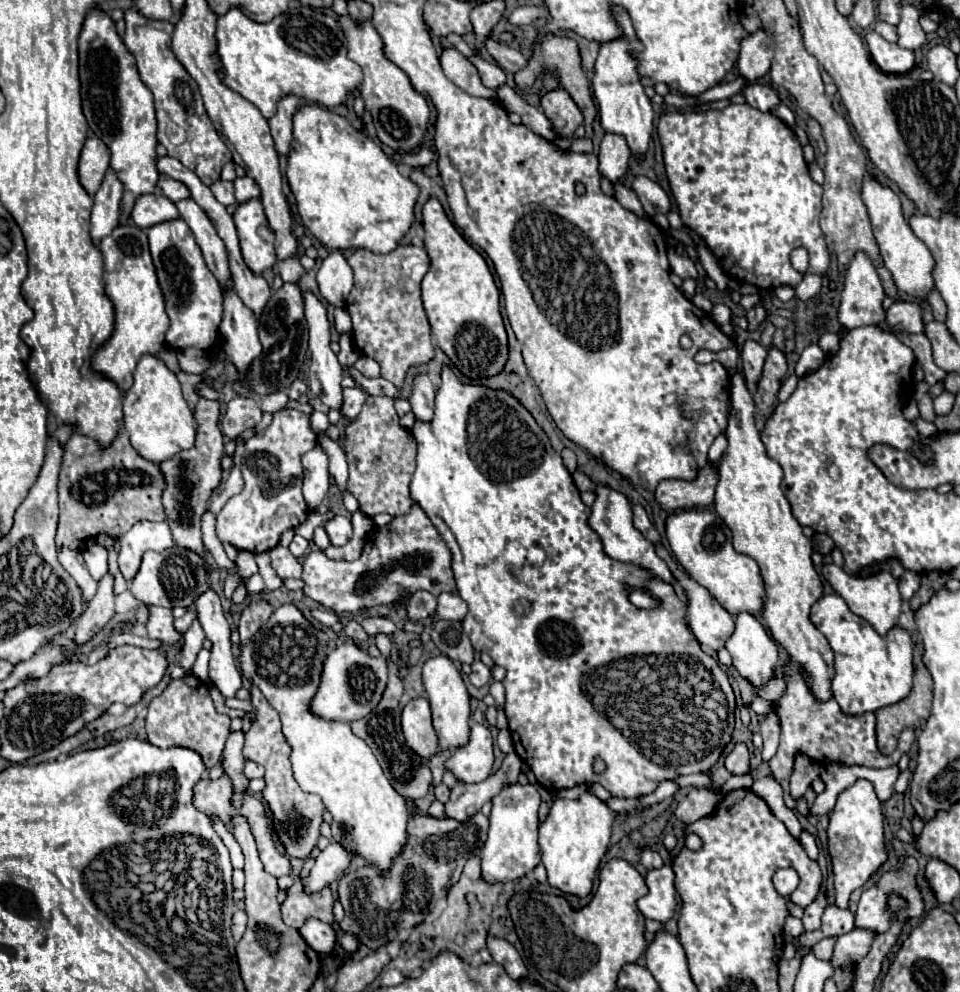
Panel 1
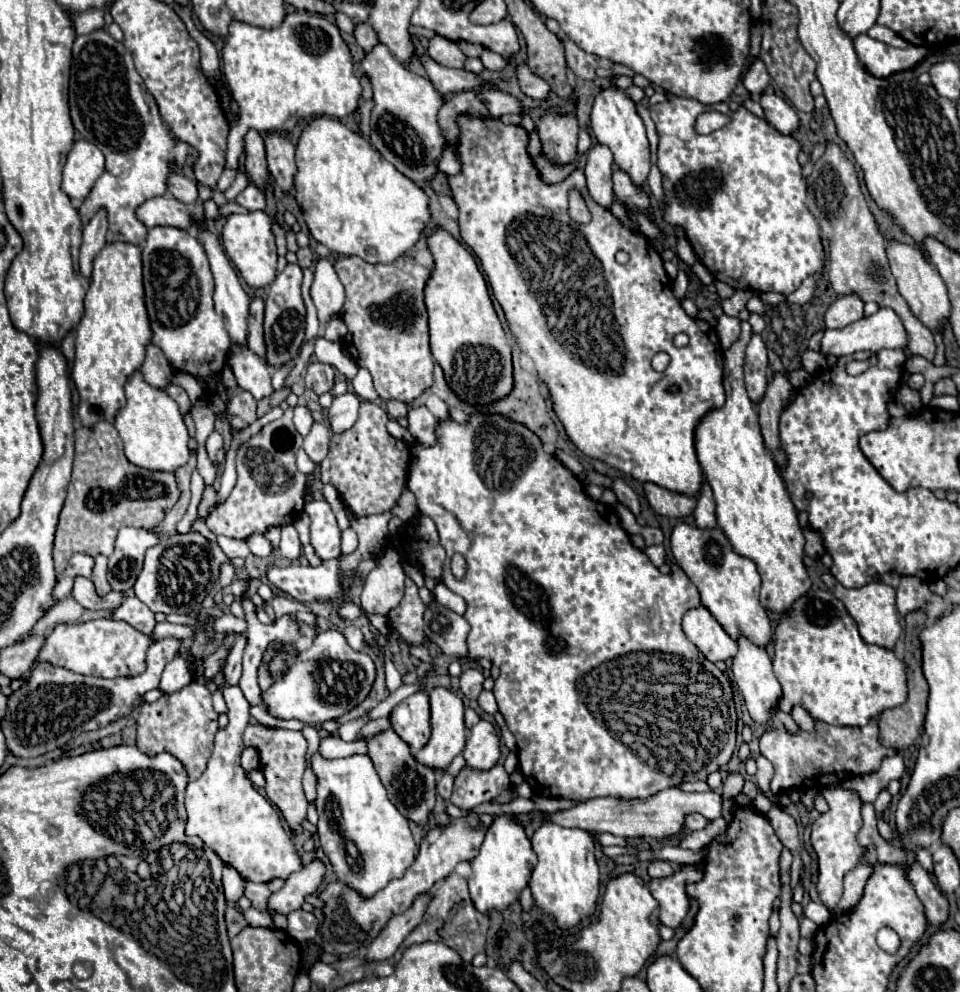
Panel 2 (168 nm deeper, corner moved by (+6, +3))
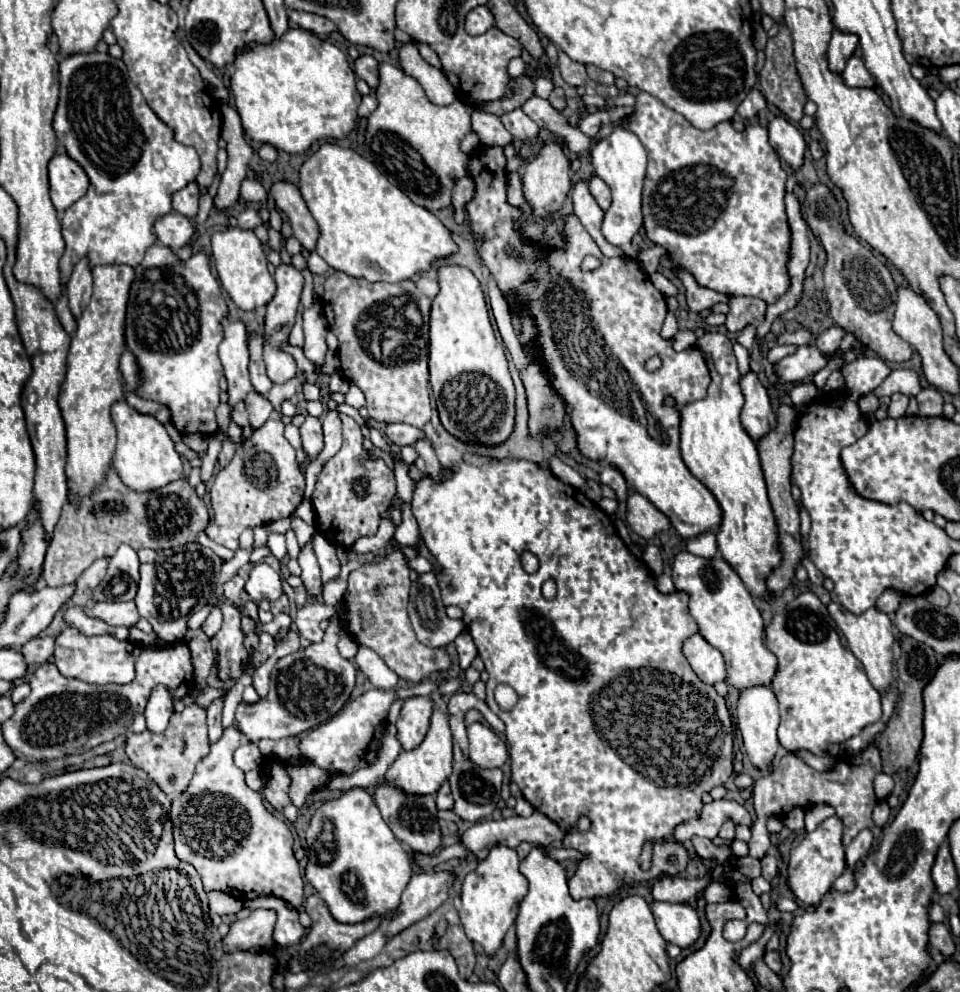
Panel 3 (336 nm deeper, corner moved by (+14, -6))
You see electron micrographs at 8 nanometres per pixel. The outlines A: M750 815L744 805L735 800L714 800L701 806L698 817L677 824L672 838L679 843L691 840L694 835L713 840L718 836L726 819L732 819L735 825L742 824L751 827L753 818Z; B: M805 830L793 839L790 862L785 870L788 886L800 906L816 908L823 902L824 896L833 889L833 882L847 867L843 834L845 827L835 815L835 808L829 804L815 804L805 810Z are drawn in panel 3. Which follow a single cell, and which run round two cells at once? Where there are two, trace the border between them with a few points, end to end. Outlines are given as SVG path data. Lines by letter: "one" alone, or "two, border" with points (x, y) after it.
A: one
B: two, border (834, 815), (826, 817), (813, 830), (804, 830)

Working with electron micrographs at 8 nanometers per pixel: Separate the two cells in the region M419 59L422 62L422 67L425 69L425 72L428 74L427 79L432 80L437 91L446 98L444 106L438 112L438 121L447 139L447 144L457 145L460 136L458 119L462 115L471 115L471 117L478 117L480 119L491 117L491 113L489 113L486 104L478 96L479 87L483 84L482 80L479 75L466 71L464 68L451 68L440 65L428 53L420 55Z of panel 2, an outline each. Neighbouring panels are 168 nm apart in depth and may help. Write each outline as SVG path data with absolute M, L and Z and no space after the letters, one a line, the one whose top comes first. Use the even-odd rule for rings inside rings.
M428 53L420 55L422 67L432 80L434 87L443 96L449 93L458 93L470 89L479 89L483 84L479 75L466 71L464 68L451 68L440 65Z
M470 89L445 96L444 106L438 112L439 125L447 139L447 144L457 145L460 136L458 119L462 115L471 115L480 119L491 117L486 104L479 96L479 89Z

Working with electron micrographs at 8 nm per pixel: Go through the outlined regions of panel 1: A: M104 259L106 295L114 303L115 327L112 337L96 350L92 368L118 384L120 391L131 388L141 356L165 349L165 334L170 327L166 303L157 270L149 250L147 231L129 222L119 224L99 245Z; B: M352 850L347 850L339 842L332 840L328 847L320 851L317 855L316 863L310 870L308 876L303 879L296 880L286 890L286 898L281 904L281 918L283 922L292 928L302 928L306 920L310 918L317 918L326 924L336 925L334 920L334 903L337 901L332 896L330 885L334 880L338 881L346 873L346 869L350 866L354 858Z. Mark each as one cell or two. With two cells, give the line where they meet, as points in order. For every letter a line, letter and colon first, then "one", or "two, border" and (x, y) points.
A: one
B: two, border (301, 879), (302, 885), (308, 891), (316, 891), (328, 885)

